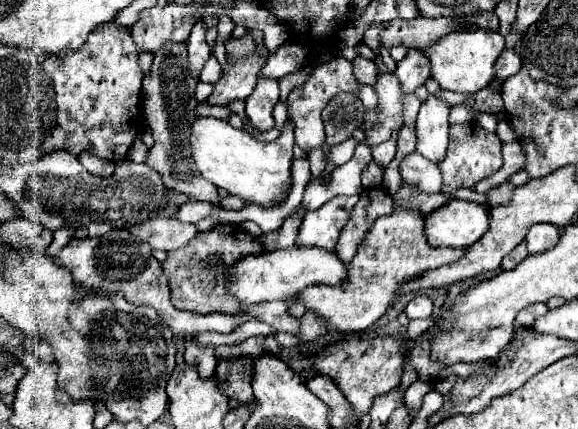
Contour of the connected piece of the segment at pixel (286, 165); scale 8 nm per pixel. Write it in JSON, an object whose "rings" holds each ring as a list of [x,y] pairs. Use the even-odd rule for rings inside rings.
{"rings":[[[196,117],[190,145],[192,159],[200,175],[216,187],[226,189],[230,195],[246,199],[248,203],[272,207],[290,189],[288,179],[295,145],[292,121],[286,121],[286,125],[280,129],[278,139],[264,143],[254,139],[246,129],[234,129],[228,121],[220,121],[214,117]]]}

